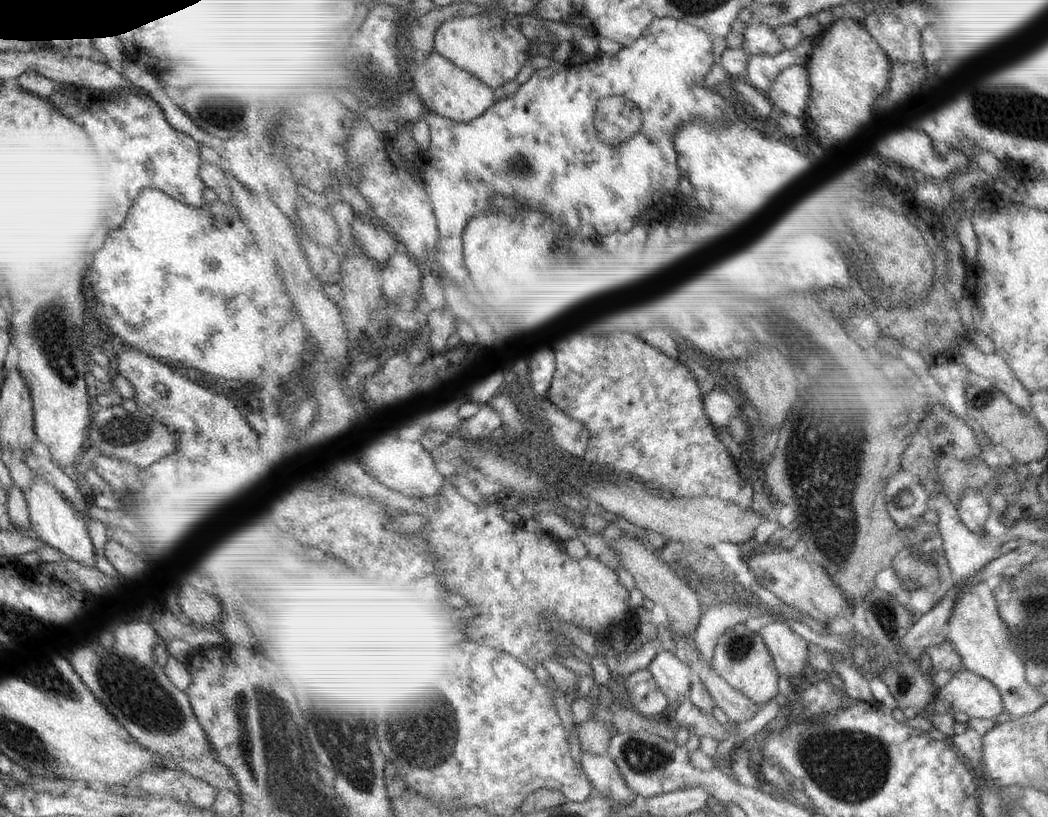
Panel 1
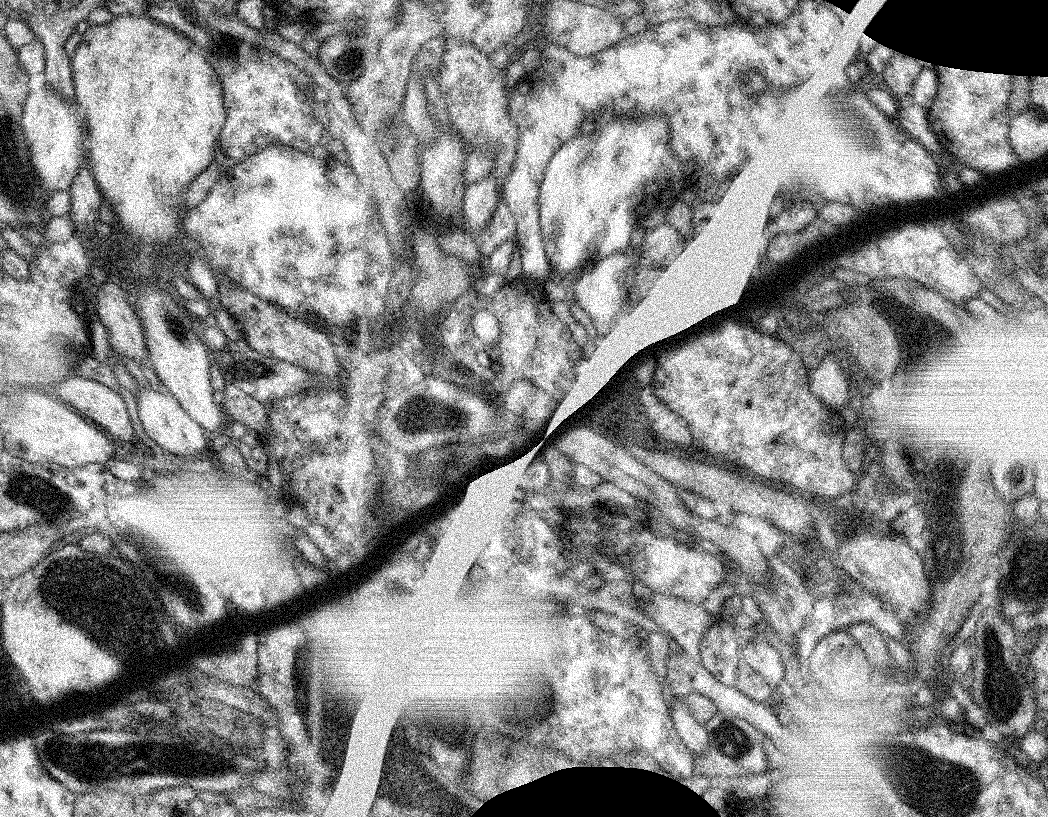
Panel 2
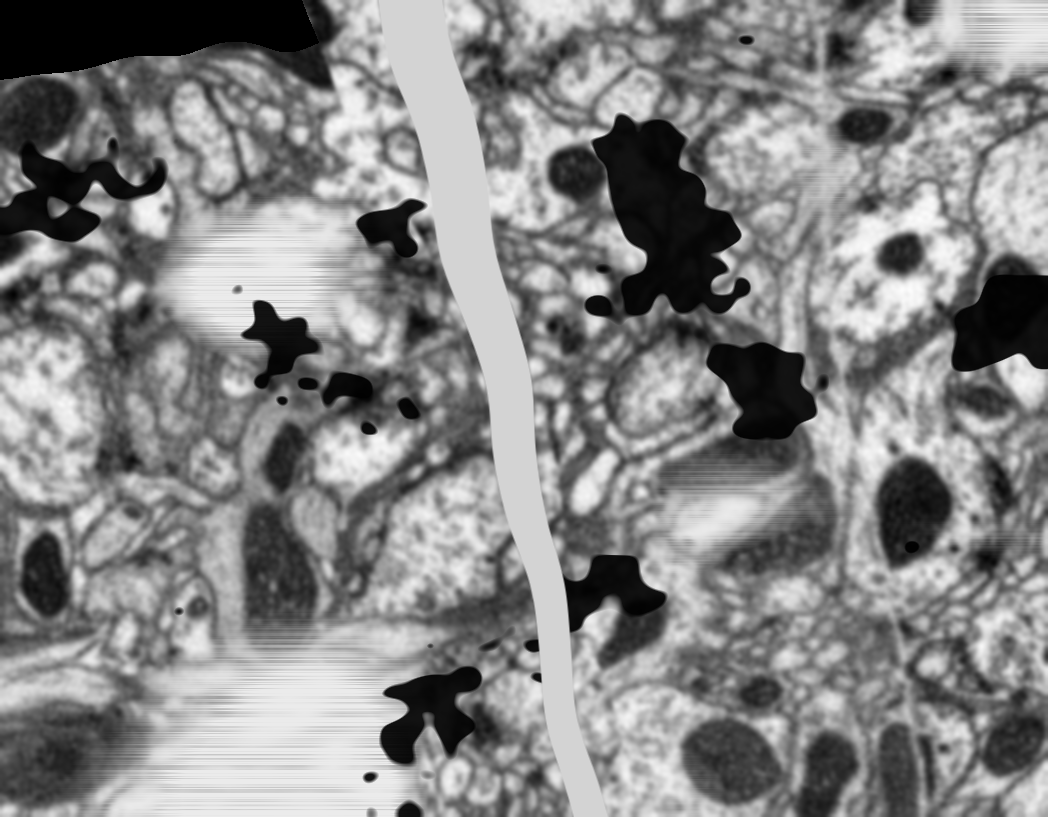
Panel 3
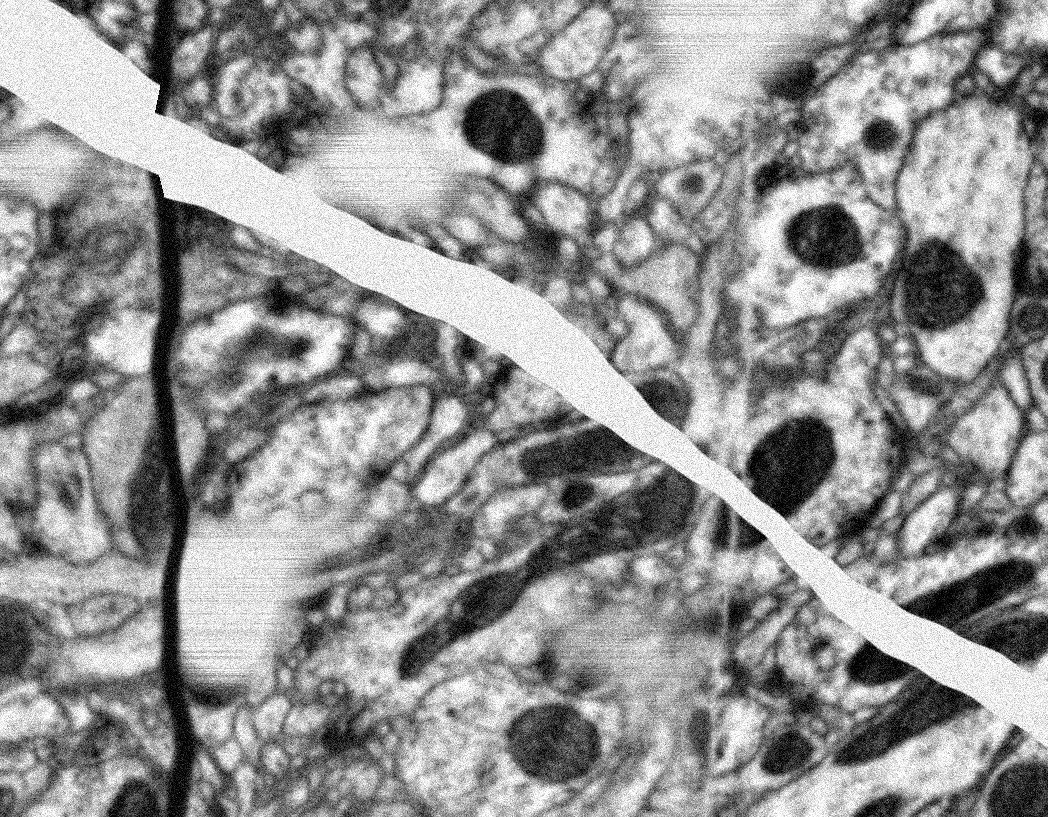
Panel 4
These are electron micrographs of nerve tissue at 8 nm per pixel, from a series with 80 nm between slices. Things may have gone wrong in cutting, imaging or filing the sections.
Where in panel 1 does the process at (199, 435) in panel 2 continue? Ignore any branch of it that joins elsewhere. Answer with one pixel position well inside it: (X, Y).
(52, 519)

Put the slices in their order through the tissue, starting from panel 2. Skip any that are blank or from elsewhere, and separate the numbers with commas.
2, 1, 3, 4

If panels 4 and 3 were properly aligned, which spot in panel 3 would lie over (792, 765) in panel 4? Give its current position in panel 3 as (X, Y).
(1016, 763)

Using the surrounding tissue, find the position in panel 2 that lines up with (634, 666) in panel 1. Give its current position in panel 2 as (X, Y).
(735, 652)

